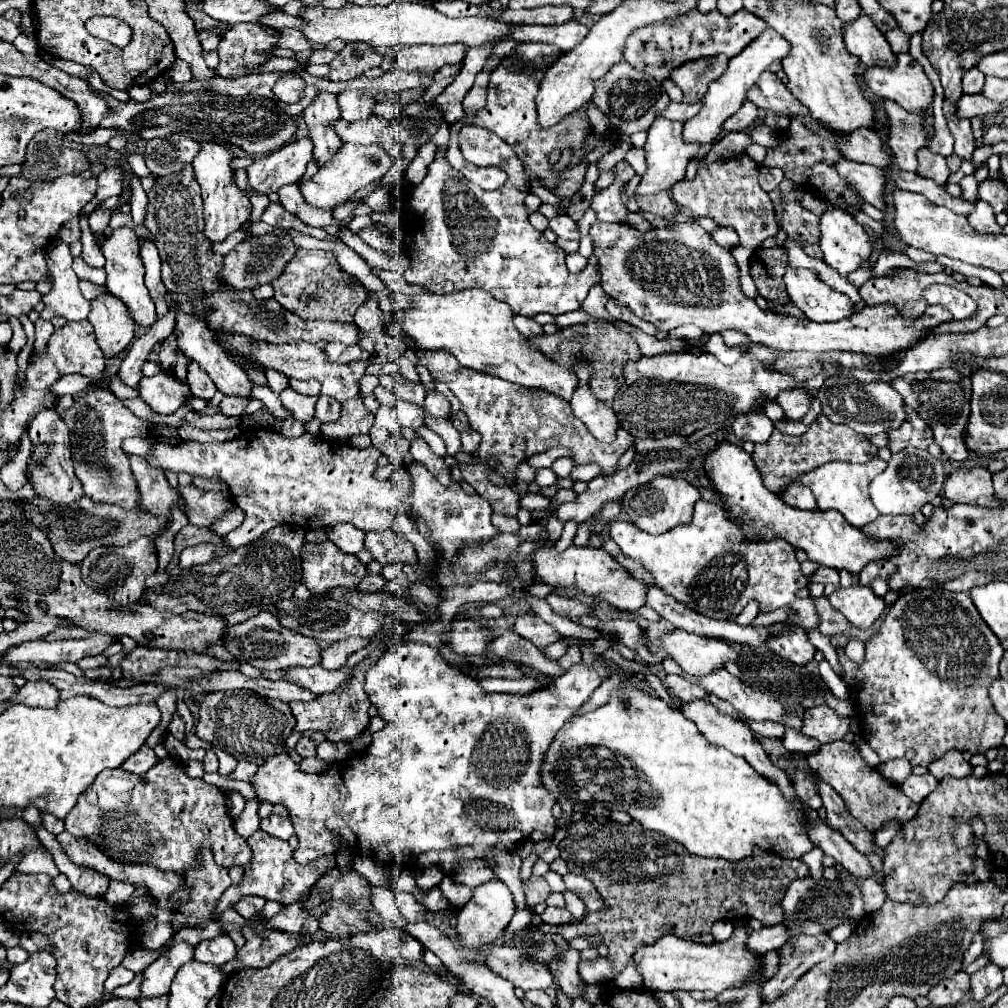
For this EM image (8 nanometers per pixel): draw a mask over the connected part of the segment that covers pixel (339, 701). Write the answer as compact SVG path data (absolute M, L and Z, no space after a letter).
M386 647L376 649L376 651L372 651L368 657L364 657L364 659L352 669L352 677L348 679L348 685L340 685L340 689L336 689L336 693L318 695L314 701L308 701L308 703L290 701L290 709L292 709L294 717L296 717L294 733L302 733L302 731L314 729L314 731L324 733L324 737L326 737L328 741L352 741L352 749L364 751L372 741L371 735L366 732L368 721L370 721L370 717L368 717L370 701L368 701L368 695L364 693L364 675L366 675L366 671L368 671L372 665L376 665L376 661L382 657L384 651L386 651Z

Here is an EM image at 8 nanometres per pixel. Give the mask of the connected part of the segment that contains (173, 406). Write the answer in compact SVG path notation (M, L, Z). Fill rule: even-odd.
M158 373L154 377L142 377L138 383L140 399L156 413L170 415L186 401L188 385L180 383L170 373Z

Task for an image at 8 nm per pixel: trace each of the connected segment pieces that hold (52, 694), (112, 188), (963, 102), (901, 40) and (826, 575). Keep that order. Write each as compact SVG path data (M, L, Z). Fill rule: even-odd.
M36 681L36 683L26 683L16 697L10 697L8 703L20 703L28 707L54 707L58 703L60 695L58 689L48 685L46 681Z
M116 165L116 167L112 167L112 169L104 169L104 171L98 175L98 179L96 179L96 181L98 181L96 195L83 207L80 215L88 218L90 213L94 211L101 201L108 199L108 197L120 195L122 189L124 189L122 179L124 179L124 169L122 169L120 165Z
M962 95L962 99L958 101L958 109L956 115L960 117L980 117L980 115L988 115L988 113L996 113L1000 105L994 101L988 101L984 95Z
M894 27L890 33L886 33L886 39L888 39L894 53L908 51L908 47L910 47L910 37L906 33L902 33L898 27Z
M820 567L820 569L812 575L810 583L824 583L824 585L832 583L832 585L838 585L838 583L840 583L840 575L838 575L838 571L836 571L836 569Z

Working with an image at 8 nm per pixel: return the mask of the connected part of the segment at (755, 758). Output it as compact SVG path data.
M696 699L696 701L684 703L684 705L682 705L682 713L698 725L700 733L702 733L708 741L712 741L714 745L726 747L726 749L728 749L730 753L734 753L734 755L744 757L744 759L746 759L746 761L748 761L748 763L750 763L750 765L752 765L760 775L764 775L764 777L766 777L766 779L770 779L770 781L776 781L776 785L778 785L778 787L780 787L788 797L794 797L794 787L792 787L792 783L790 783L788 775L786 775L782 769L778 769L778 767L768 759L768 755L764 753L762 745L754 739L752 729L750 729L750 727L746 727L742 721L736 721L734 717L720 715L720 713L718 713L718 709L716 709L712 703L708 703L706 699Z

